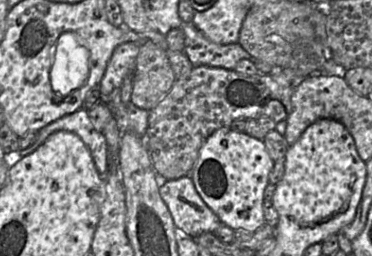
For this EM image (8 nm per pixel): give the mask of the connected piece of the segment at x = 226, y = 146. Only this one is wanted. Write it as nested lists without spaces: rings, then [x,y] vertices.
[[[221,128],[211,134],[201,147],[190,177],[202,200],[222,224],[234,232],[256,231],[266,223],[263,211],[264,191],[273,167],[274,161],[263,140],[245,132]]]

